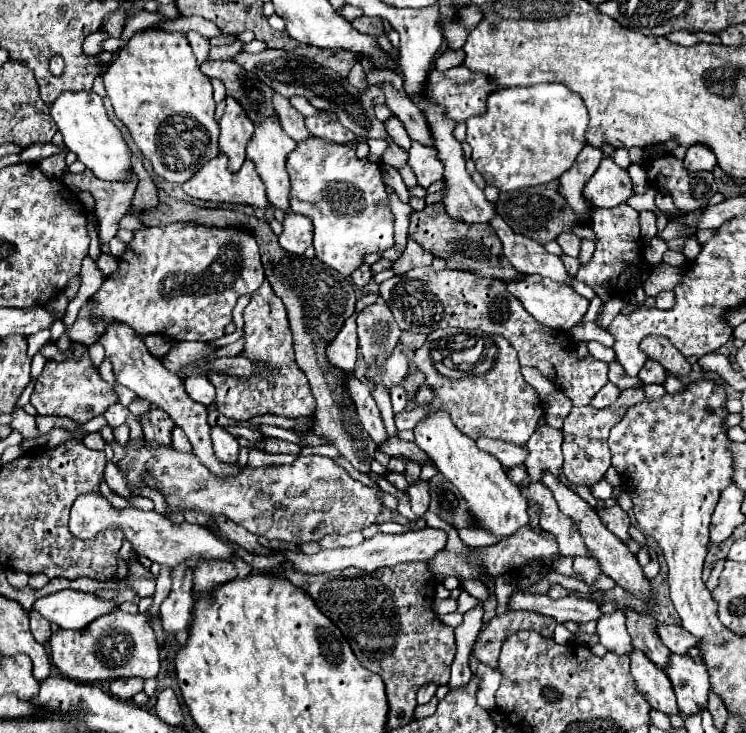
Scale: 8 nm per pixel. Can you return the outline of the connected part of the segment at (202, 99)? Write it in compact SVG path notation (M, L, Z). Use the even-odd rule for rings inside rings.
M137 32L107 68L103 80L115 116L129 128L133 142L161 178L183 184L219 154L213 88L209 78L197 68L185 34Z

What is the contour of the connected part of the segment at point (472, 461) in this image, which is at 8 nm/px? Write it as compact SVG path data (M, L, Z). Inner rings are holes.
M437 410L427 414L415 426L415 444L423 452L427 452L427 456L433 460L437 470L453 486L457 486L461 496L467 500L471 514L477 520L477 528L487 530L495 536L507 536L529 522L527 502L521 496L521 486L507 478L501 462L495 456L479 450L475 446L475 440L459 432L447 412Z

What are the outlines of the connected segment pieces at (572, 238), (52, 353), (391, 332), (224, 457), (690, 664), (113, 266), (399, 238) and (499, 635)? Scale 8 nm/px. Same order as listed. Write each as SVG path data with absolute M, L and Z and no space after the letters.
M561 234L557 238L557 242L559 242L559 246L563 248L563 252L567 256L573 256L573 258L579 256L579 250L581 250L581 238L579 236L575 236L575 234Z
M45 344L43 348L41 348L41 354L47 358L47 360L57 360L57 362L61 362L61 360L65 360L65 358L69 358L69 354L71 354L71 348L67 350L67 352L59 352L57 350L57 346L55 344Z
M381 302L365 308L357 318L357 326L361 344L359 352L367 366L371 362L383 362L401 336L401 328L397 326L391 310Z
M219 426L211 428L211 438L213 438L213 452L217 460L223 464L237 464L237 458L239 458L237 438L233 438L227 430Z
M671 654L667 676L675 688L679 710L685 716L695 716L707 710L709 674L703 662L693 662L687 654Z
M101 254L101 256L97 258L97 266L101 268L101 272L103 272L105 276L109 276L109 274L113 274L113 272L117 270L117 258L111 256L111 254Z
M391 194L389 202L391 202L393 214L395 214L395 246L401 250L407 244L407 228L409 228L409 220L411 220L413 210L411 210L411 206L401 204L397 194Z
M525 610L503 612L499 616L495 616L485 626L485 630L479 632L477 642L473 646L473 654L479 662L483 662L491 668L497 668L501 644L507 636L511 636L513 632L519 632L519 630L533 630L533 632L541 632L541 636L545 636L545 638L553 638L553 630L556 626L553 618L545 618L541 614L529 614Z

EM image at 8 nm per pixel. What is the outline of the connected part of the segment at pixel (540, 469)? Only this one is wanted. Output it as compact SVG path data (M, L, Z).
M547 424L533 432L533 436L527 442L529 456L525 460L531 482L541 482L545 472L551 472L553 476L559 478L563 466L561 444L563 444L563 434Z

